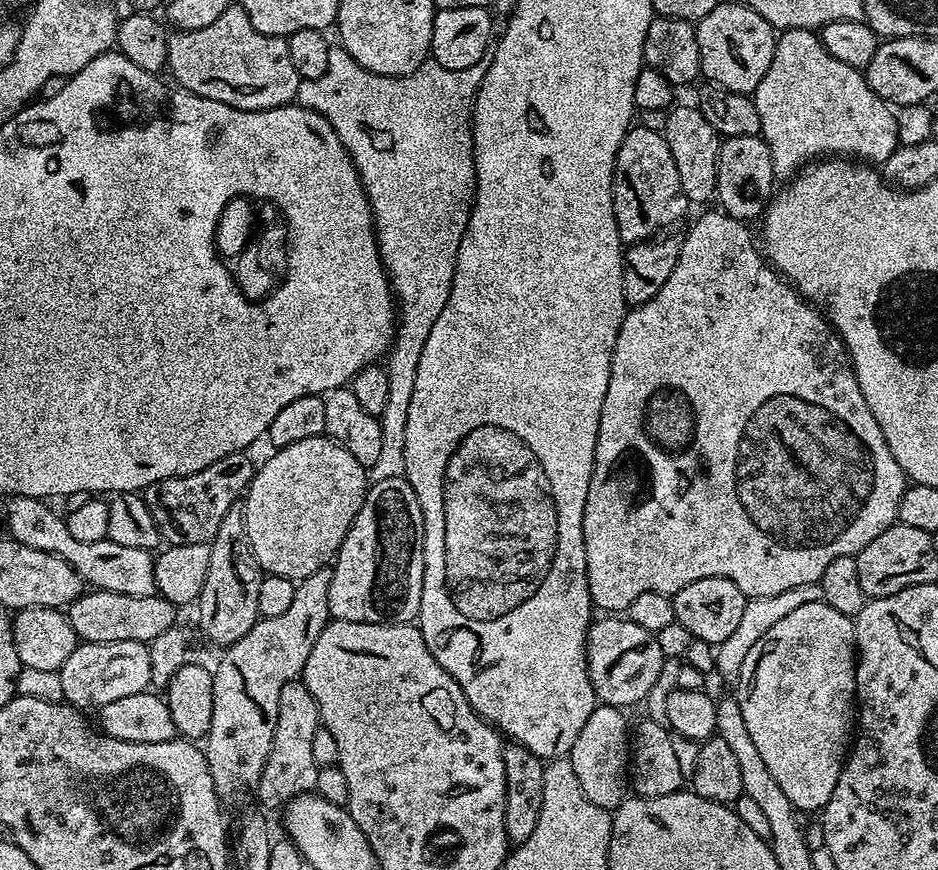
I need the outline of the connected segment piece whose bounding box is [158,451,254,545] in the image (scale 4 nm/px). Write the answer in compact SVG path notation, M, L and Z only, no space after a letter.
M247 451L235 452L189 476L175 476L159 485L160 500L172 515L180 532L167 533L166 540L173 544L208 544L218 534L218 526L227 510L248 491L254 475L254 463Z

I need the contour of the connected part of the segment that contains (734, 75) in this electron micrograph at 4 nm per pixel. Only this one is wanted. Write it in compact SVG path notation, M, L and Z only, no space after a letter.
M720 2L710 14L699 20L695 30L703 79L713 80L713 85L731 92L755 93L758 82L762 82L766 70L770 70L778 39L777 29L747 3Z

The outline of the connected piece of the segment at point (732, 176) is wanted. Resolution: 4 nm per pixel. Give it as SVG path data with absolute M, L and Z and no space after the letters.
M763 135L721 139L715 199L720 200L719 207L728 215L745 222L759 221L774 195L772 183L777 183L777 180L770 146Z

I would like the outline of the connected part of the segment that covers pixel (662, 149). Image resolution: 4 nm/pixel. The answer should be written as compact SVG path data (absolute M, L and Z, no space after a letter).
M643 126L628 129L626 138L616 155L616 175L619 187L612 201L618 222L618 234L625 245L642 244L659 237L675 220L684 216L690 202L680 190L678 166L670 146L664 141L663 132L655 132Z

